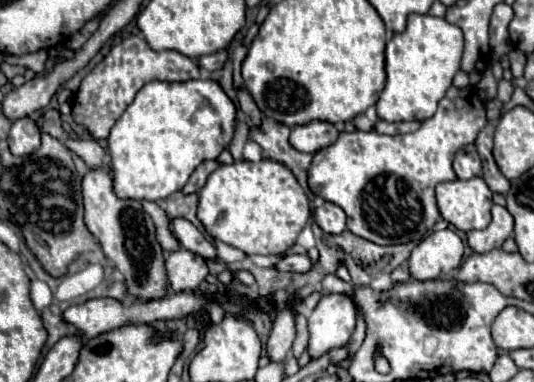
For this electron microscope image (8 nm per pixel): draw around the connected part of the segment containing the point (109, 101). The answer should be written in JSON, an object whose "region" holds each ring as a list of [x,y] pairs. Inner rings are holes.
{"region":[[[127,36],[123,42],[113,46],[109,54],[83,78],[79,90],[73,96],[73,120],[87,128],[93,140],[103,140],[109,136],[113,124],[117,118],[125,112],[125,108],[133,102],[135,94],[139,92],[141,86],[153,80],[163,80],[163,82],[187,82],[199,78],[199,66],[197,60],[183,56],[181,52],[175,50],[163,50],[155,52],[149,48],[147,40],[137,36]]]}

